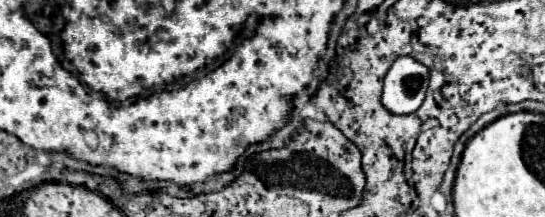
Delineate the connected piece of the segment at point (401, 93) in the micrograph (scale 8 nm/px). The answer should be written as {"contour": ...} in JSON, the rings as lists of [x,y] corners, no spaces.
{"contour":[[[412,56],[396,58],[384,78],[382,104],[392,114],[416,112],[428,90],[428,76],[430,70]]]}

